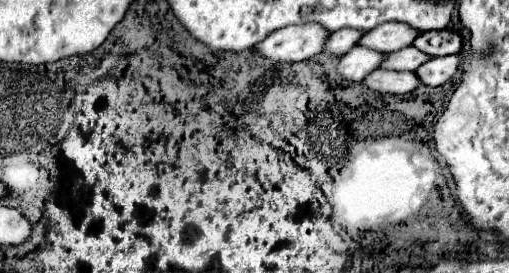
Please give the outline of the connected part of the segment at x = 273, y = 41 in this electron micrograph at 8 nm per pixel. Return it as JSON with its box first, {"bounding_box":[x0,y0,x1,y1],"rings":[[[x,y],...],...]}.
{"bounding_box":[255,24,329,62],"rings":[[[303,24],[303,26],[287,26],[277,32],[271,32],[255,50],[271,60],[271,62],[301,62],[323,50],[329,32],[319,24]]]}

